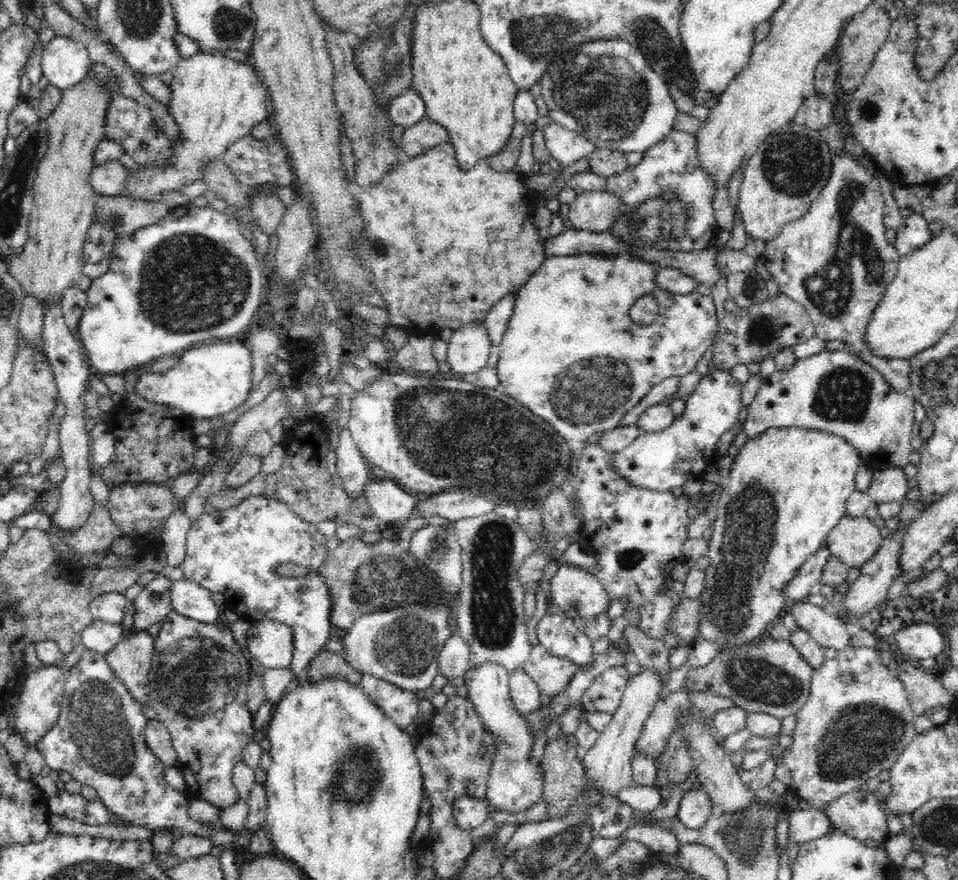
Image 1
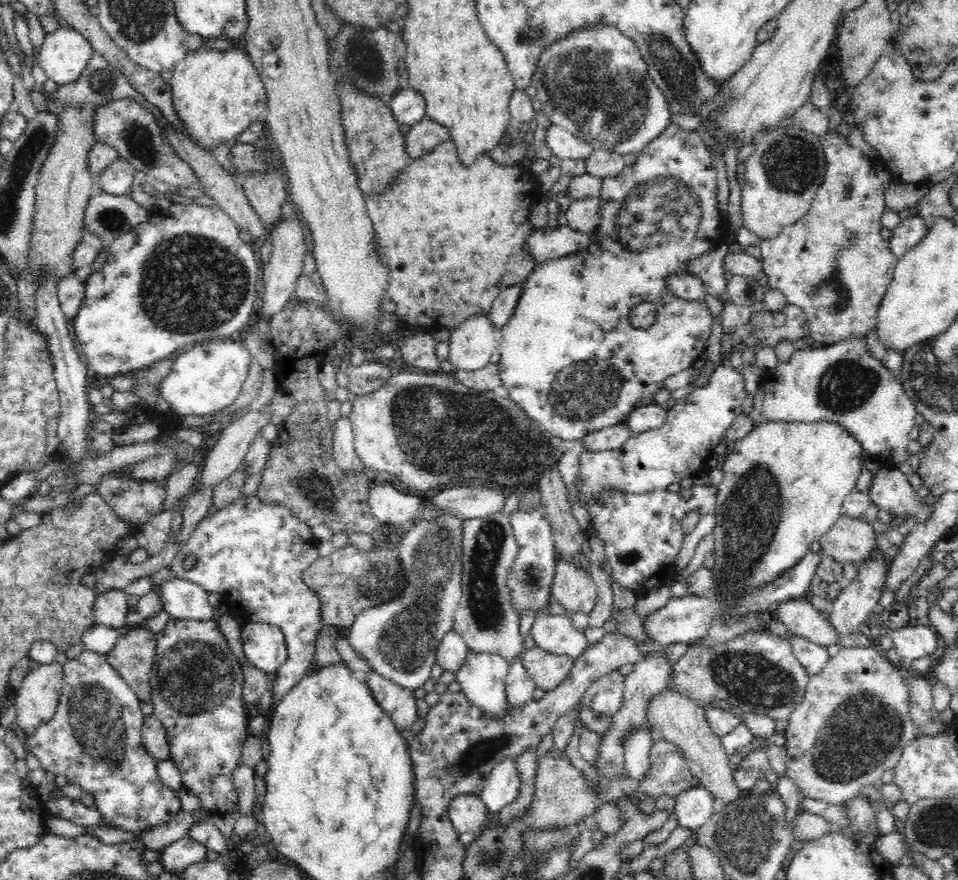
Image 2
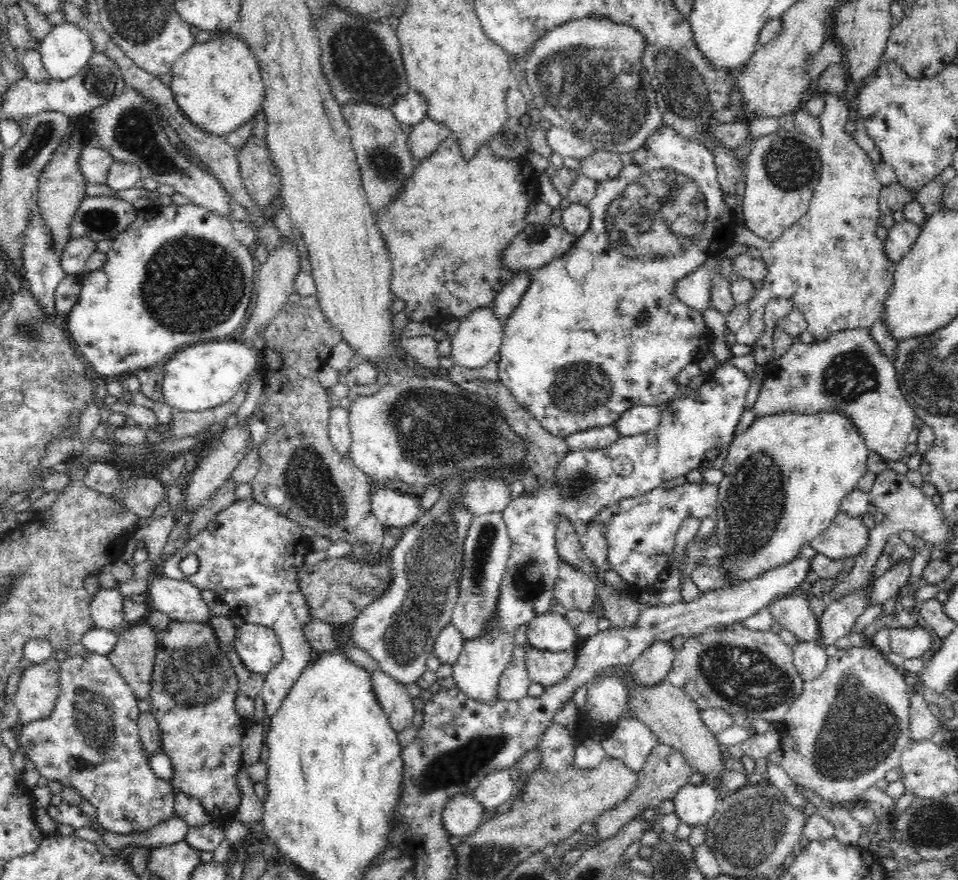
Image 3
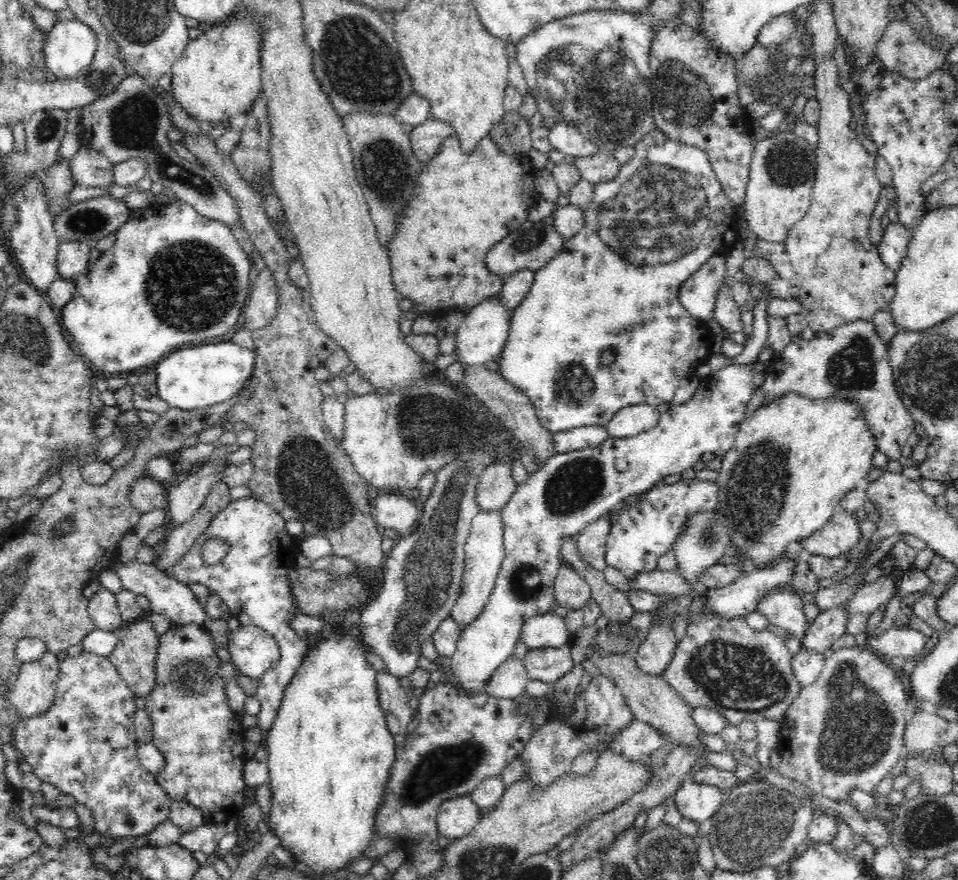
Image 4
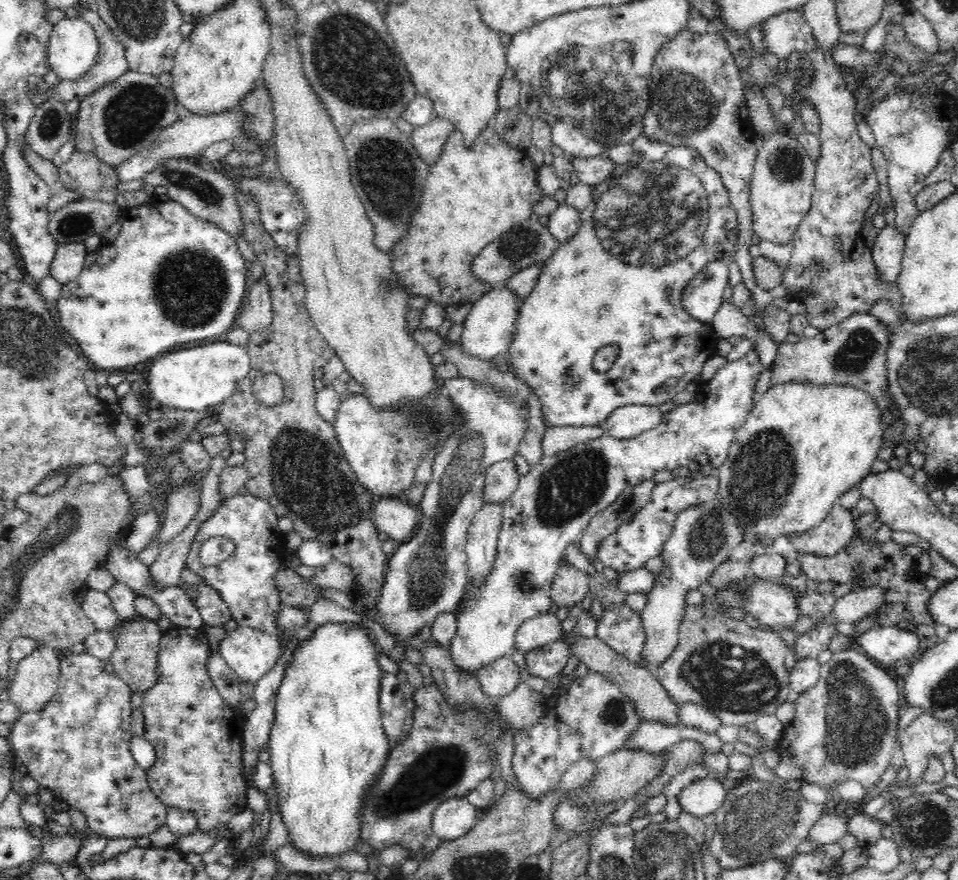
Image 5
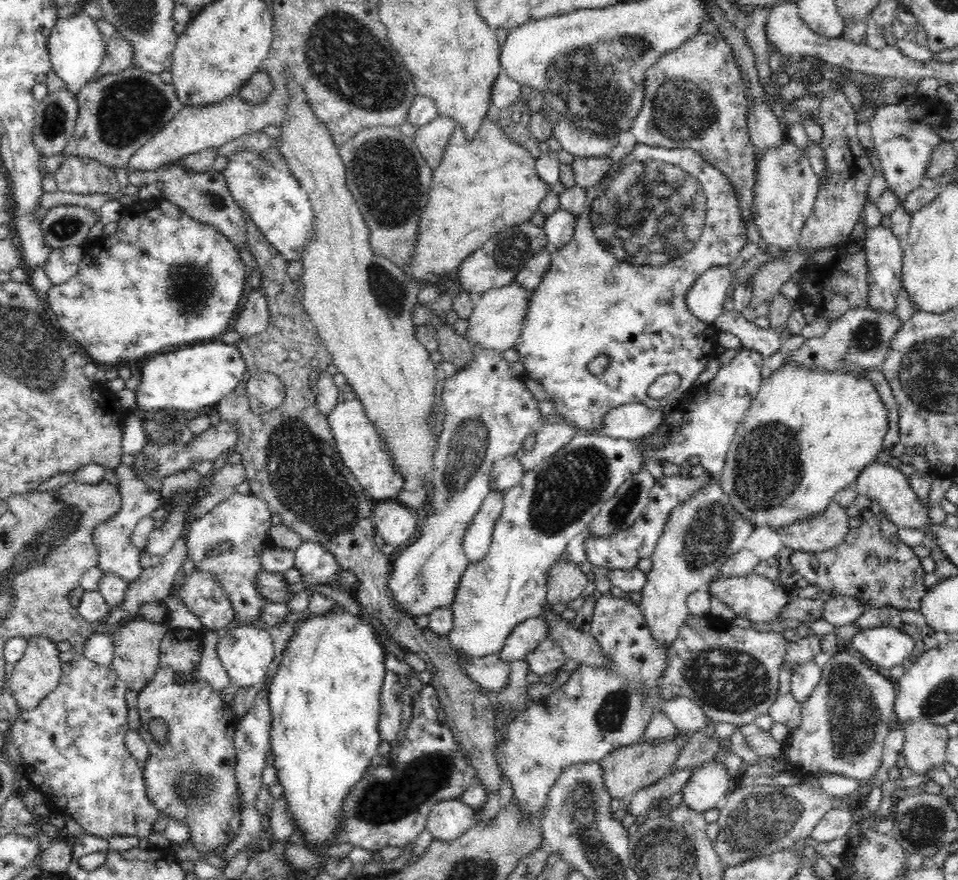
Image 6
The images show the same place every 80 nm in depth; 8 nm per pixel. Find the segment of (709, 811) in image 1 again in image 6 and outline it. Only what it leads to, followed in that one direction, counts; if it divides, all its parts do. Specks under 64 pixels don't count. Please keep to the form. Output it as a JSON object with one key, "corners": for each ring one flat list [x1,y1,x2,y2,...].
{"corners":[[712,759,698,765,693,768,688,782,683,786,683,802,698,813,720,808,727,798,730,780,725,763]]}

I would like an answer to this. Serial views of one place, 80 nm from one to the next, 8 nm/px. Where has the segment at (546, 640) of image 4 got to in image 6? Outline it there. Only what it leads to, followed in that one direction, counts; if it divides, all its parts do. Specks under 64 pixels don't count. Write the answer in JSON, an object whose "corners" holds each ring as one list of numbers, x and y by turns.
{"corners":[[541,615,518,623,508,636,503,649,497,654,502,661,508,663,525,660,525,656,532,652,542,639,547,638,549,624]]}

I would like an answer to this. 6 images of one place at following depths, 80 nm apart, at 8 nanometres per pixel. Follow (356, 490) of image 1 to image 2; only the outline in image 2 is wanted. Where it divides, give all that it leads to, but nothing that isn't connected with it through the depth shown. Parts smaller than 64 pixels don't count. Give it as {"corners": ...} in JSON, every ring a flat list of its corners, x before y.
{"corners":[[340,415,333,426,333,453,336,463,346,473,353,475,356,471,366,472,355,451,355,440,349,417]]}

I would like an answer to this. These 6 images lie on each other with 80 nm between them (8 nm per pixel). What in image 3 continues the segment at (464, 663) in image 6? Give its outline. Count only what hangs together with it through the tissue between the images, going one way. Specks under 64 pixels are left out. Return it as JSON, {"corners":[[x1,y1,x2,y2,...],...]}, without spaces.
{"corners":[[528,642,524,646,515,645,510,664,498,682,498,697,500,699,515,702,528,696,528,689,533,683,527,672,525,654,530,648,532,646]]}

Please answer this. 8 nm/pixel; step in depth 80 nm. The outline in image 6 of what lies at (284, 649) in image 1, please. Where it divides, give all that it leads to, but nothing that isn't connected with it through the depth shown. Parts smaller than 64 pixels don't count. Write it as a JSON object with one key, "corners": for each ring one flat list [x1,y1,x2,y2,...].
{"corners":[[244,625,230,629,219,638,216,652,232,685,236,688,258,687,266,678,266,672,274,659,274,643,268,630]]}

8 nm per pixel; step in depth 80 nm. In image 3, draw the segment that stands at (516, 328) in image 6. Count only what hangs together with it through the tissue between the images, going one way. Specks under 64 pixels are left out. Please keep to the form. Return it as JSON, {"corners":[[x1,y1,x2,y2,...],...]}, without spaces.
{"corners":[[492,304,473,310,449,338,453,363,479,369,492,362,500,350,504,328,505,324,495,316]]}

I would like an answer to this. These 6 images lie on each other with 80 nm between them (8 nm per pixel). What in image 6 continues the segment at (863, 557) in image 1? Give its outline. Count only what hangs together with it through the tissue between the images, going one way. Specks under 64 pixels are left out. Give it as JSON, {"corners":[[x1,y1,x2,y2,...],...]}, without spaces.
{"corners":[[832,500,820,515,798,519,779,528,778,536,784,547,794,551,827,551,840,544,848,534,848,519,846,509]]}

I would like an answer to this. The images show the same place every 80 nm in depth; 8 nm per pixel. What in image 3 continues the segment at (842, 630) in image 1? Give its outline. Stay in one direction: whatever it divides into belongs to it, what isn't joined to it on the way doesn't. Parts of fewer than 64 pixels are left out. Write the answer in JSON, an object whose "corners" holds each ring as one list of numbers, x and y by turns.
{"corners":[[801,593,775,598,767,606,773,620,784,630,789,630,798,641,810,642,819,637,819,617,816,617,808,603,808,596]]}

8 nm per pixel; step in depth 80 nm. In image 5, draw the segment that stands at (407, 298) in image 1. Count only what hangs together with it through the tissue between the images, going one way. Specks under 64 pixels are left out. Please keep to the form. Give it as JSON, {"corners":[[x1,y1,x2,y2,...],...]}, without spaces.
{"corners":[[491,123,483,128,469,147,464,145,464,135,455,128,444,144,438,164,430,168,422,204,414,212,408,233,390,254,396,278,406,287,410,296,427,296,430,302,439,302,446,308,454,303,473,305,494,287,475,279,471,273,472,262,492,240,512,230,512,226,516,227,533,218,534,206,544,196,538,186,537,169,528,152,504,141]]}

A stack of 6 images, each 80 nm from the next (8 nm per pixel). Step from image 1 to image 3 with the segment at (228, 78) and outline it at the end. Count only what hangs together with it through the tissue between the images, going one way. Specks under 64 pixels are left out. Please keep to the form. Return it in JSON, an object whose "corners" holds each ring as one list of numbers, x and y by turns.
{"corners":[[226,31,212,36,204,43,194,43,171,68,172,80,170,88,174,93,174,98,184,112,184,115,200,127,208,135,223,137,228,132,239,128,240,125,252,121,254,115,262,110,265,88,260,74,260,65,254,57,250,45,240,37]]}

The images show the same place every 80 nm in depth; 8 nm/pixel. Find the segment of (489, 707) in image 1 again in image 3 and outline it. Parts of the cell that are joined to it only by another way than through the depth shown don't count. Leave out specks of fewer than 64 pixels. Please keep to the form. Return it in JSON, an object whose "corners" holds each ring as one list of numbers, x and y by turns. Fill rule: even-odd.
{"corners":[[720,363,717,368,707,374,706,381,689,394,670,401,662,409,659,425,652,429,630,436,618,437,606,448,569,451,564,460,560,460,555,472,555,483,542,485,530,495,523,491,520,496,512,499,501,512,506,523,511,540,511,553,507,560,503,574,495,615,488,619,479,637,464,639,463,649,458,655,456,664,452,664,453,678,457,688,469,698,479,702,494,702,498,700,498,682,504,670,510,664,515,648,516,630,522,624,528,624,537,616,550,612,554,603,554,586,558,579,560,558,556,548,556,526,558,518,563,516,572,524,594,521,596,514,606,506,616,504,618,500,638,496,661,486,666,480,674,480,678,476,685,476,688,472,701,470,706,464,705,454,712,448,728,448,735,438,736,426,746,410,746,394,750,388,750,377,746,372,738,369,733,363],[626,457,632,462,632,472,627,476,618,475,614,468,614,460],[502,768,496,770,496,772,491,772,473,792,476,801,484,809,491,811,492,809,497,809,506,801,511,801,516,788,514,787,515,781,512,780,508,769]]}

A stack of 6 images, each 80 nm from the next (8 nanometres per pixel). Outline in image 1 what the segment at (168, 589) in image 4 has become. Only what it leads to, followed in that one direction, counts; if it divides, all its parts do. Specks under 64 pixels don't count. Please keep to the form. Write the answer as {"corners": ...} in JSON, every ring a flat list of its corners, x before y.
{"corners":[[188,579,175,580,169,590,173,611,212,624,219,619,221,608,212,601,212,592]]}

